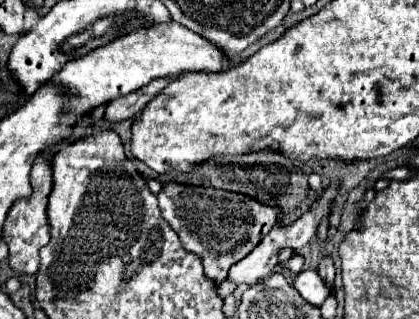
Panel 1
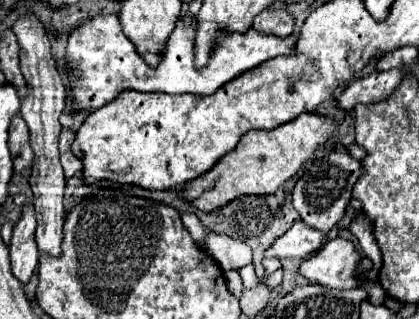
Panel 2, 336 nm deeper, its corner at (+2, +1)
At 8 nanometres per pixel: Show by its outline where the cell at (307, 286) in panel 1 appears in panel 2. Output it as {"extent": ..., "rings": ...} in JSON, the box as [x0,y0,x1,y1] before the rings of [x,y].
{"extent":[300,237,378,289],"rings":[[[346,237],[330,239],[316,255],[300,265],[300,275],[310,283],[318,283],[332,289],[354,289],[364,283],[378,283],[378,269],[370,269],[356,275],[360,253]]]}

